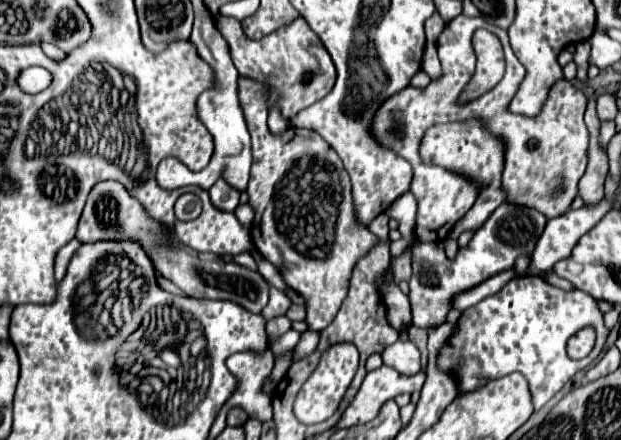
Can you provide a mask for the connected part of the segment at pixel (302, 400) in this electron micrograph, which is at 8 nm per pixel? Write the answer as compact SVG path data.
M341 343L341 345L333 345L329 347L320 358L319 364L313 375L307 379L307 383L301 389L301 395L297 395L295 399L295 415L301 423L315 423L315 421L323 421L327 417L331 417L338 408L347 387L349 387L355 371L359 366L359 351L355 349L355 345L349 343Z

